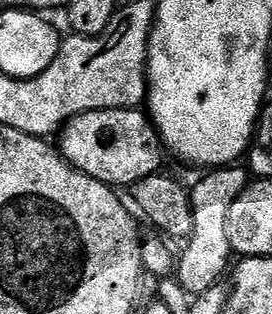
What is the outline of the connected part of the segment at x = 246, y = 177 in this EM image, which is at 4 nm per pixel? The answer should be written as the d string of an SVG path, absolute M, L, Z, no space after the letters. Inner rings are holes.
M231 164L211 169L195 186L189 187L192 204L192 232L185 239L186 246L176 258L176 281L190 293L197 296L208 292L208 288L219 285L231 269L232 251L228 240L228 212L232 204L245 192L252 181L252 175L245 165Z

